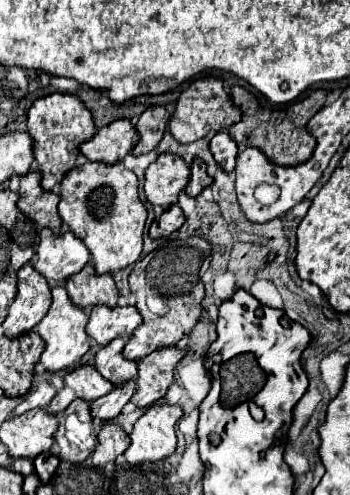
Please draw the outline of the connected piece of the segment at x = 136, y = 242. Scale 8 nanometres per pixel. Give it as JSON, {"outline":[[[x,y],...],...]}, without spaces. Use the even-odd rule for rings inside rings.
{"outline":[[[102,161],[74,167],[62,179],[60,219],[70,231],[84,241],[92,253],[96,275],[114,273],[126,265],[132,265],[142,253],[142,231],[146,223],[146,207],[138,197],[138,179],[124,163],[104,165]],[[94,183],[96,187],[94,187]]]}

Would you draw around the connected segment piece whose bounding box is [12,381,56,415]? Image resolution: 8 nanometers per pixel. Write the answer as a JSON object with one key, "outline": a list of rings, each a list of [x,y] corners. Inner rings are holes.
{"outline":[[[42,381],[38,383],[12,411],[12,415],[22,415],[26,411],[32,411],[32,409],[40,409],[40,407],[46,407],[50,403],[50,399],[54,397],[54,387],[48,383],[48,381]]]}

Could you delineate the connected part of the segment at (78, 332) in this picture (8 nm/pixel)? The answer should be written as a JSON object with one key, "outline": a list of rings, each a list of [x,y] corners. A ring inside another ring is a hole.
{"outline":[[[52,285],[50,289],[52,293],[52,305],[46,313],[46,317],[34,327],[34,331],[44,339],[46,349],[40,357],[40,363],[44,365],[46,371],[56,373],[62,369],[68,369],[72,365],[76,365],[90,349],[90,337],[86,335],[86,323],[88,323],[88,311],[74,307],[68,299],[68,293],[64,289],[64,285]]]}

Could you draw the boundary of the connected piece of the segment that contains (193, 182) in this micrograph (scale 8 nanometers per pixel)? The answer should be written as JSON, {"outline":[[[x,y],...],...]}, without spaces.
{"outline":[[[194,157],[192,163],[190,163],[190,183],[184,189],[186,195],[196,197],[210,183],[212,183],[212,177],[206,173],[206,163],[202,159]]]}

